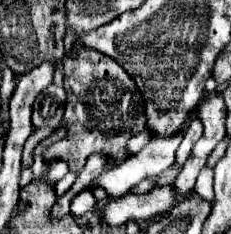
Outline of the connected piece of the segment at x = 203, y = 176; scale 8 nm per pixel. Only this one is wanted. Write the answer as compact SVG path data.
M202 168L198 180L196 180L196 192L206 200L212 202L214 194L212 194L212 170L210 168Z

